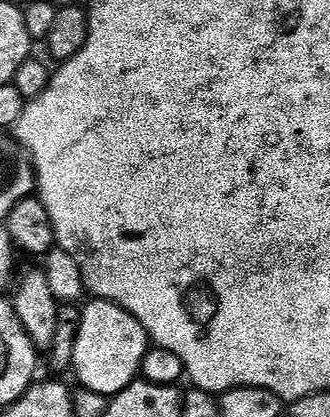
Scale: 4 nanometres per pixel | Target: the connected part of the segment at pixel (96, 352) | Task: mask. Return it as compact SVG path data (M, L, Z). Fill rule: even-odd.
M93 298L91 302L85 307L83 304L79 312L80 324L74 341L71 370L86 390L111 397L137 382L150 340L144 326L126 309L105 299Z

